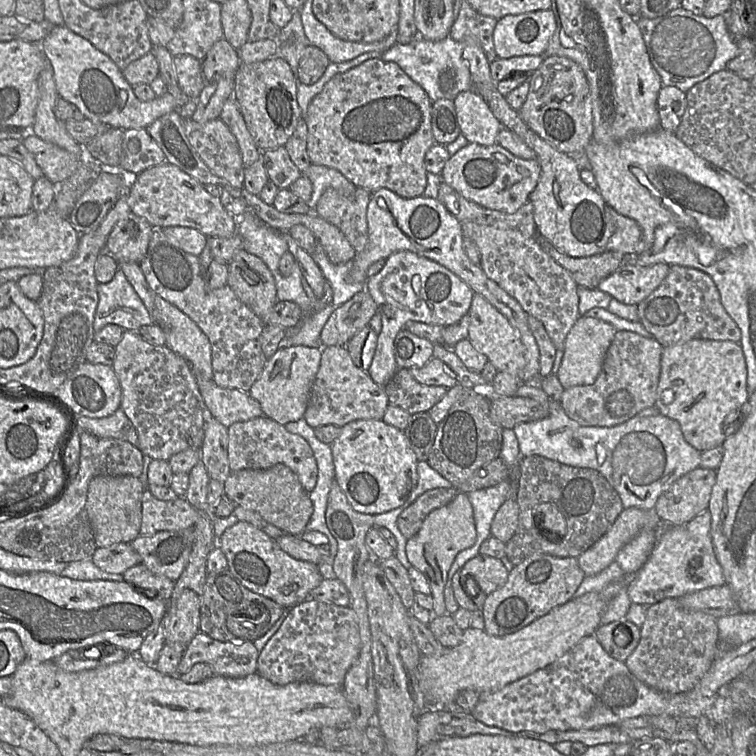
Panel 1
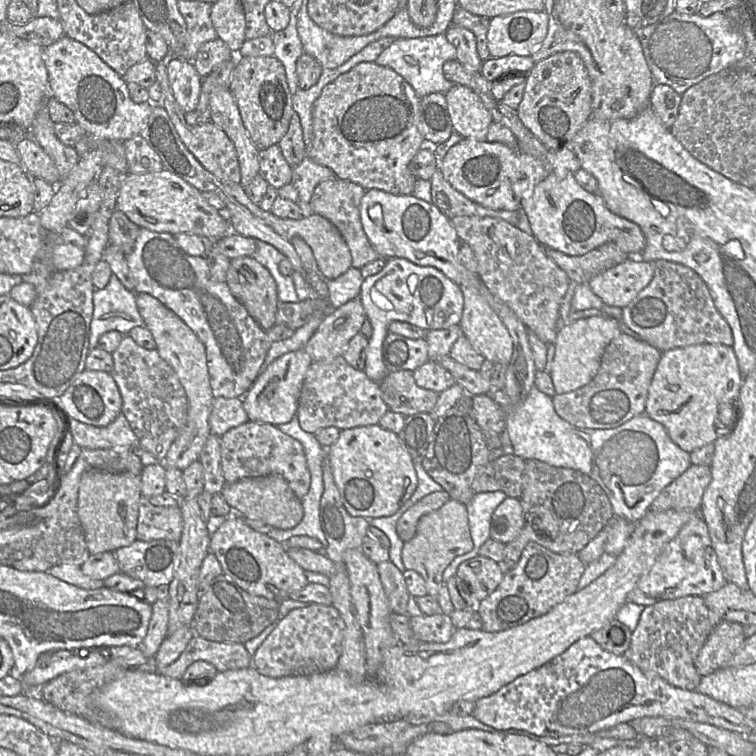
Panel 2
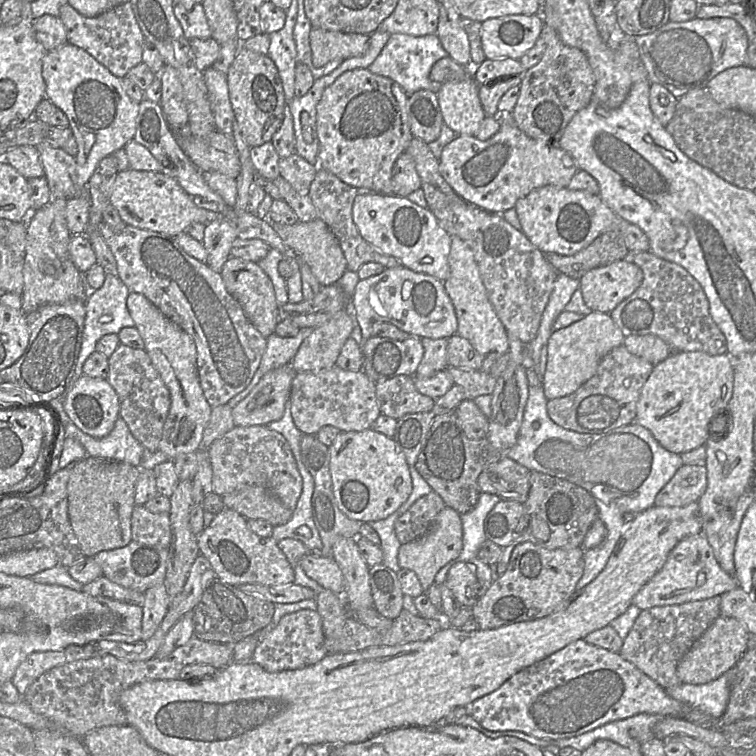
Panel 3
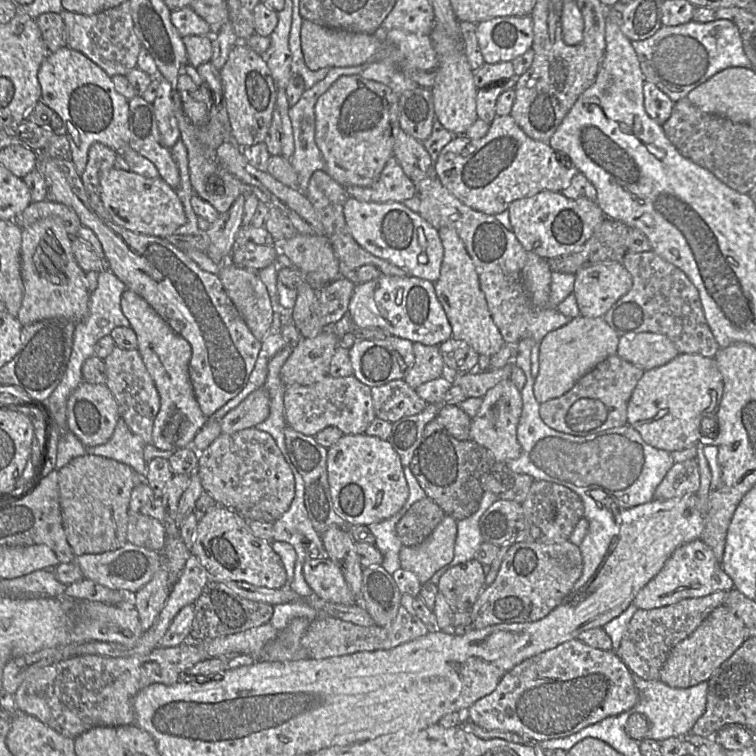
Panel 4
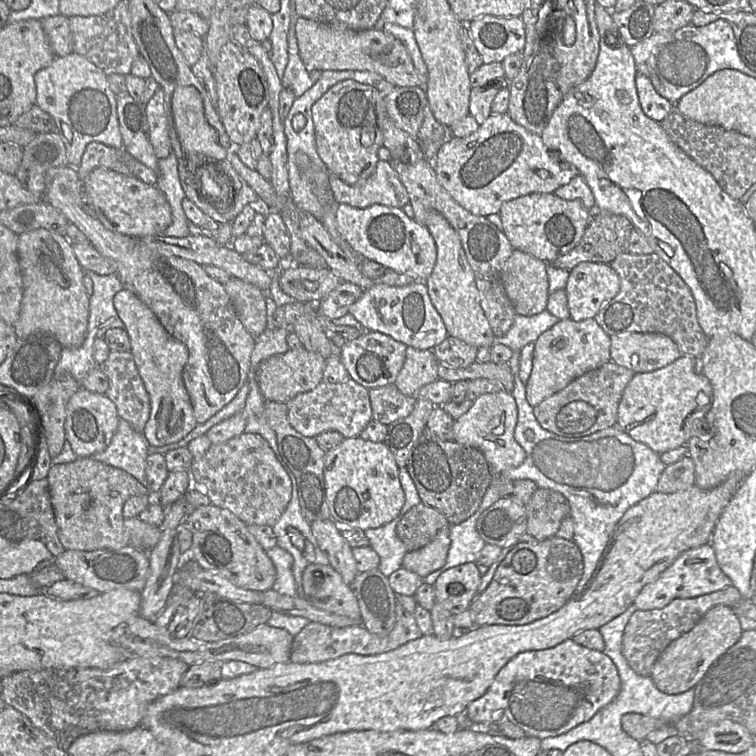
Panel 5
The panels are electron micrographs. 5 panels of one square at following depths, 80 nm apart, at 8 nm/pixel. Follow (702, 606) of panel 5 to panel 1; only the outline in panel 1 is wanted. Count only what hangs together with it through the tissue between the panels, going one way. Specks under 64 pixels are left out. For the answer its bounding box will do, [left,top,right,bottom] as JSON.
[625,598,718,694]

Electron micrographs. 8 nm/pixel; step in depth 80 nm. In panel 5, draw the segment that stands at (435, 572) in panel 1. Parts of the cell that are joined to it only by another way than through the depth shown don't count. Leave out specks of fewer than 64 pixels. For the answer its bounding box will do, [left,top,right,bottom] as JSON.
[402,526,451,580]

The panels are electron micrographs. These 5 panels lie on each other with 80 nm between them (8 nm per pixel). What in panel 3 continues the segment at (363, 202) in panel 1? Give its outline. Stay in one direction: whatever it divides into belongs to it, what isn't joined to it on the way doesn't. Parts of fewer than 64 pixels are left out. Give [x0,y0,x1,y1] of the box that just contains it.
[308,169,400,272]

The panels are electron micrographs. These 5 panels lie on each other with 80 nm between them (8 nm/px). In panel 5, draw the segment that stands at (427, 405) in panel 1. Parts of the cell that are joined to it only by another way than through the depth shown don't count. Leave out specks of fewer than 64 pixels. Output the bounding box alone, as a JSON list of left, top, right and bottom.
[369,383,417,425]

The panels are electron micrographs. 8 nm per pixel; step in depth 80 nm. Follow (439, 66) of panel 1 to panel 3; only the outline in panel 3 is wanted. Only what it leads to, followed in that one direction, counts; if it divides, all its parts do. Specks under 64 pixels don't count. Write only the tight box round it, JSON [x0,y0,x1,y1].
[367,33,447,94]

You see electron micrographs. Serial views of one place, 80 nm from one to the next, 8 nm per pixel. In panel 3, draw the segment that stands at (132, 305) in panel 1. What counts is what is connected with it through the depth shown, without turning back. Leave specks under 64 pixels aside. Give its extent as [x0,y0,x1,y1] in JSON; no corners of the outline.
[72,273,135,383]

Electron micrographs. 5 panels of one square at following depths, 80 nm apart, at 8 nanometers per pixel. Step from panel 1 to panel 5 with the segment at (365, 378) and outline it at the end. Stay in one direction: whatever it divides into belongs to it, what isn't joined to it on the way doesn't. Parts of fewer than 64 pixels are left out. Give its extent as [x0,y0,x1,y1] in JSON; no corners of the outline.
[287,378,372,438]

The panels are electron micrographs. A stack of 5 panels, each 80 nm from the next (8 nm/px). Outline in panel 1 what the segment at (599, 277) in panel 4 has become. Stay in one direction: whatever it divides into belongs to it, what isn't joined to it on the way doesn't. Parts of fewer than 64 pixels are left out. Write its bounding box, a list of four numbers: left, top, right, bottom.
[597,258,670,305]

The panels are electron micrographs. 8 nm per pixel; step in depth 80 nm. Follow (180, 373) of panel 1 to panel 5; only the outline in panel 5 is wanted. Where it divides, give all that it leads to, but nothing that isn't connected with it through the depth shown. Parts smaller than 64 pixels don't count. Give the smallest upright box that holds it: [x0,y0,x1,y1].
[99,351,151,433]

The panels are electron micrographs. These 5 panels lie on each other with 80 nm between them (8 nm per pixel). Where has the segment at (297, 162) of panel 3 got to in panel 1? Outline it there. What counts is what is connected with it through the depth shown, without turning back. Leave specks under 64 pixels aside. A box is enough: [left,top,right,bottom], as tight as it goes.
[302,164,356,211]

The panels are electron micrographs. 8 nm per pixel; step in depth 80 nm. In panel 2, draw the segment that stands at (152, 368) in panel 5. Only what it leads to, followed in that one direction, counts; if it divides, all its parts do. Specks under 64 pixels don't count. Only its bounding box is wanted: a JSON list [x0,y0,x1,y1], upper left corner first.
[135,293,214,471]

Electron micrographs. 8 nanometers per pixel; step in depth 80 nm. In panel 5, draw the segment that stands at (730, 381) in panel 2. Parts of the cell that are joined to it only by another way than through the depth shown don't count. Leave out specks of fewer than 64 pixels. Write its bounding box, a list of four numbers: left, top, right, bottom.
[616,355,712,454]

